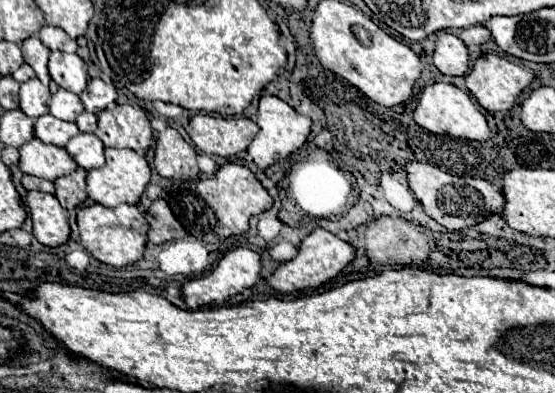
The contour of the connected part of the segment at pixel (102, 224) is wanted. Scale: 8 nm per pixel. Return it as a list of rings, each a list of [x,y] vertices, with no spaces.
[[[93,203],[93,205],[81,207],[77,211],[77,225],[79,225],[83,247],[91,253],[91,257],[95,257],[101,263],[107,263],[113,267],[127,267],[137,263],[143,257],[149,223],[135,205],[117,205],[111,209],[111,207]]]

